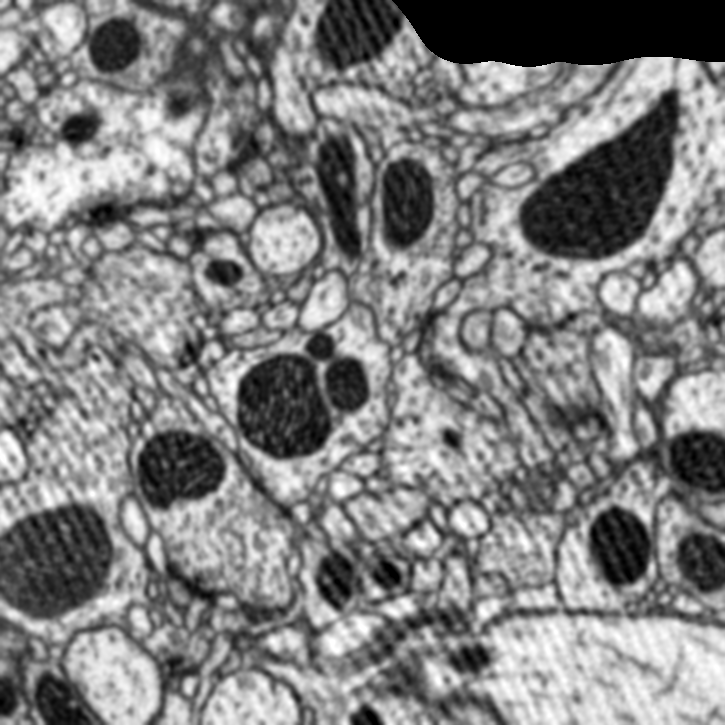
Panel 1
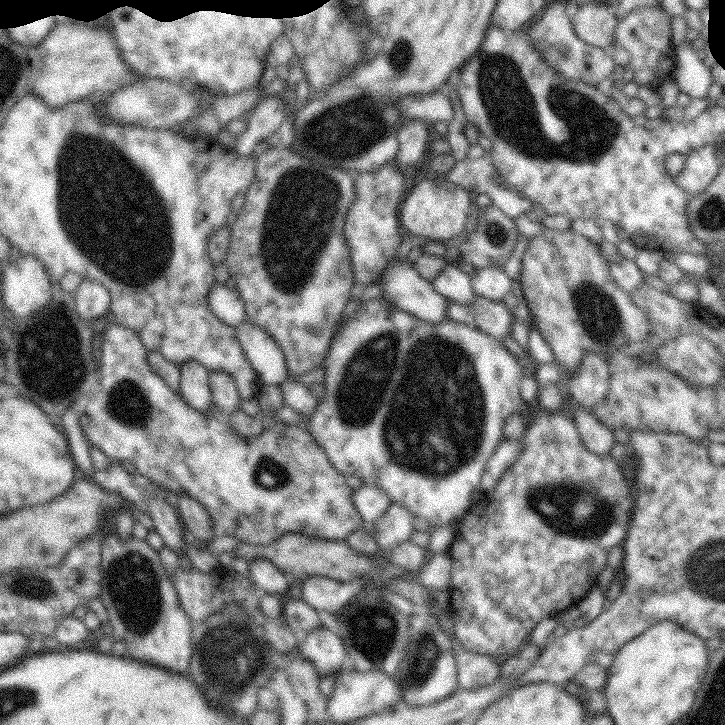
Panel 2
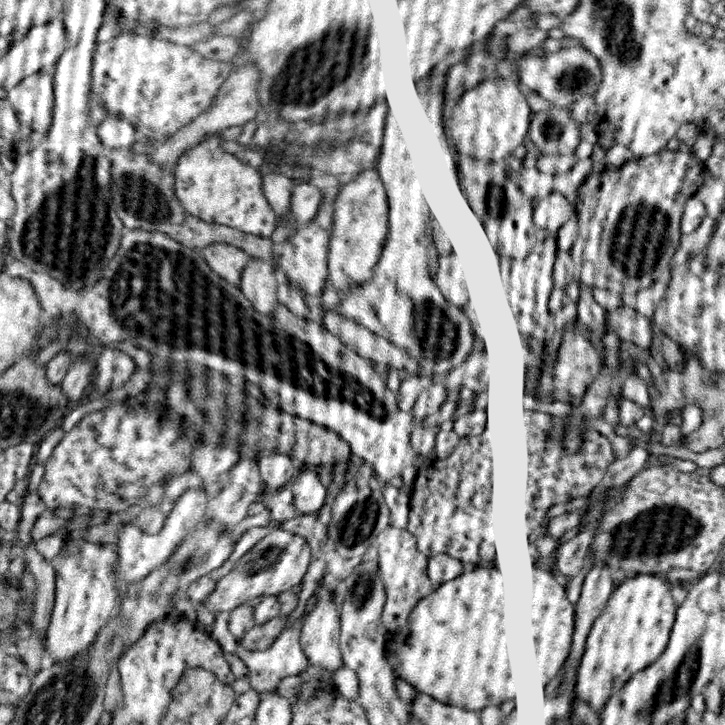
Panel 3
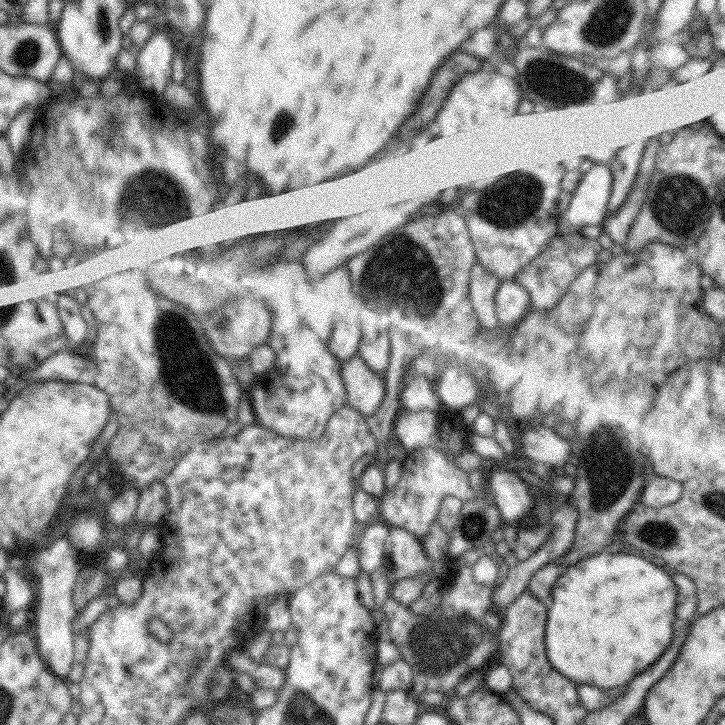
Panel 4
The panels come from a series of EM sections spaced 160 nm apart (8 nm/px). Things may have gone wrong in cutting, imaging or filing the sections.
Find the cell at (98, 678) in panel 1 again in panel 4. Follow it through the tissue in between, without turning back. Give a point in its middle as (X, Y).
(718, 651)

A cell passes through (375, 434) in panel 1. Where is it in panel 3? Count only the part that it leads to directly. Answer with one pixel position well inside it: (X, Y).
(407, 309)

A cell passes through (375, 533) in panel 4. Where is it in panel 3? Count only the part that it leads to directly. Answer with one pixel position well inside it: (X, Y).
(311, 496)

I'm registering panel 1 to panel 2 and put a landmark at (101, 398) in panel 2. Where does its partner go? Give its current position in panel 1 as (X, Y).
(619, 382)

